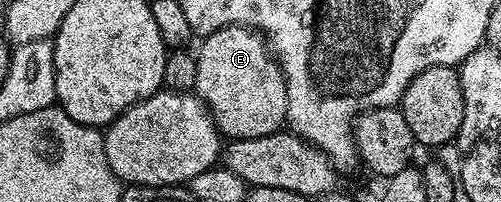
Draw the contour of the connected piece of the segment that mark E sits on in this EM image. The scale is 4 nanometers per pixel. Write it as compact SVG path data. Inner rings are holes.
M230 25L206 34L194 54L197 63L197 83L194 94L207 106L215 126L224 138L240 141L257 139L261 135L273 135L284 128L287 119L287 80L279 69L264 34L245 25Z

